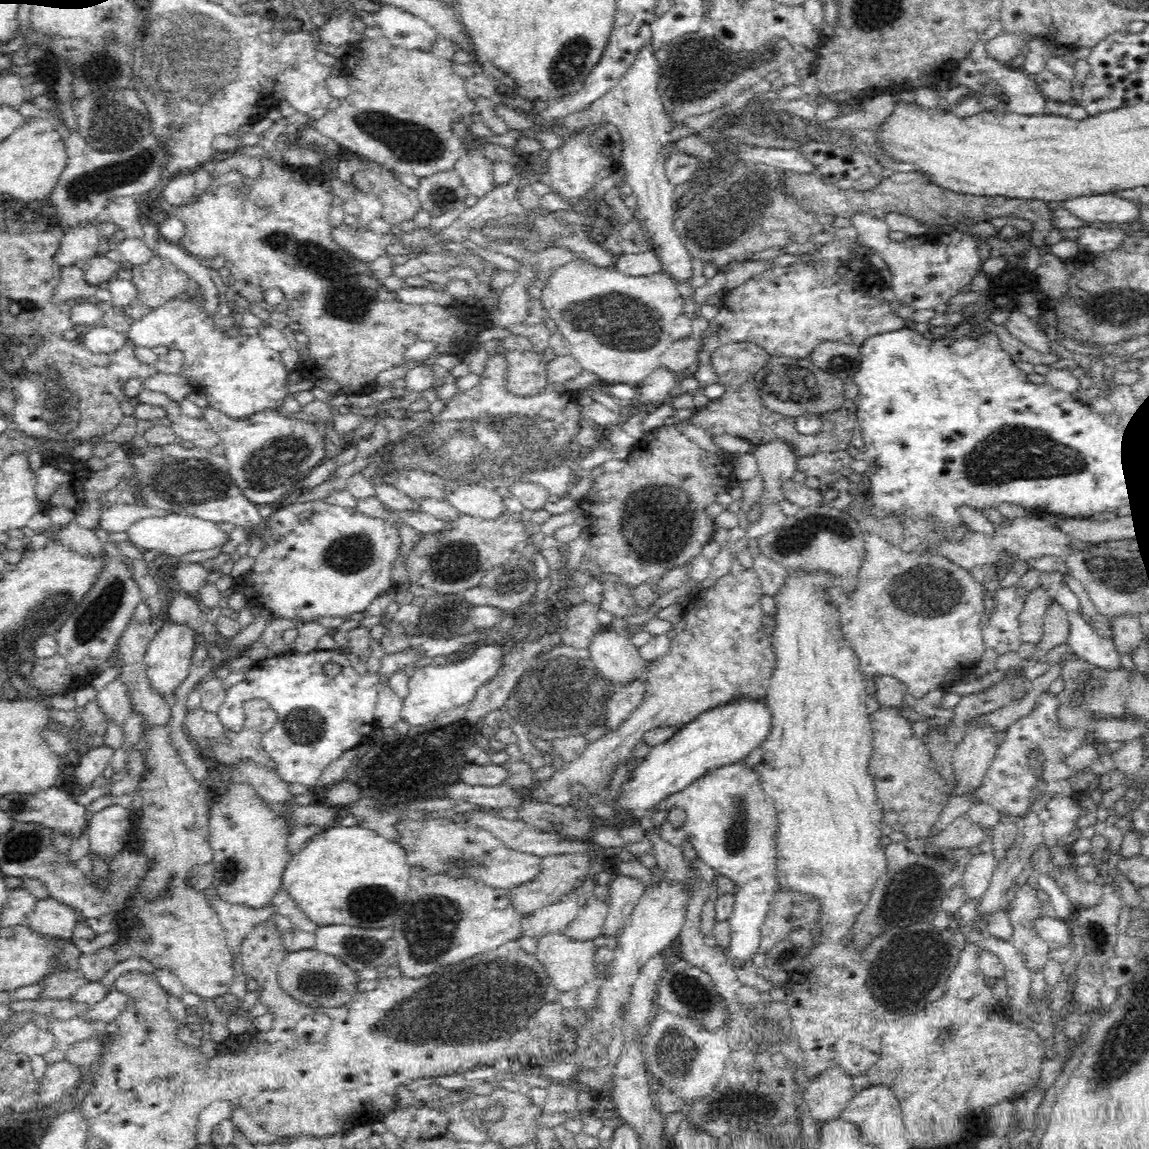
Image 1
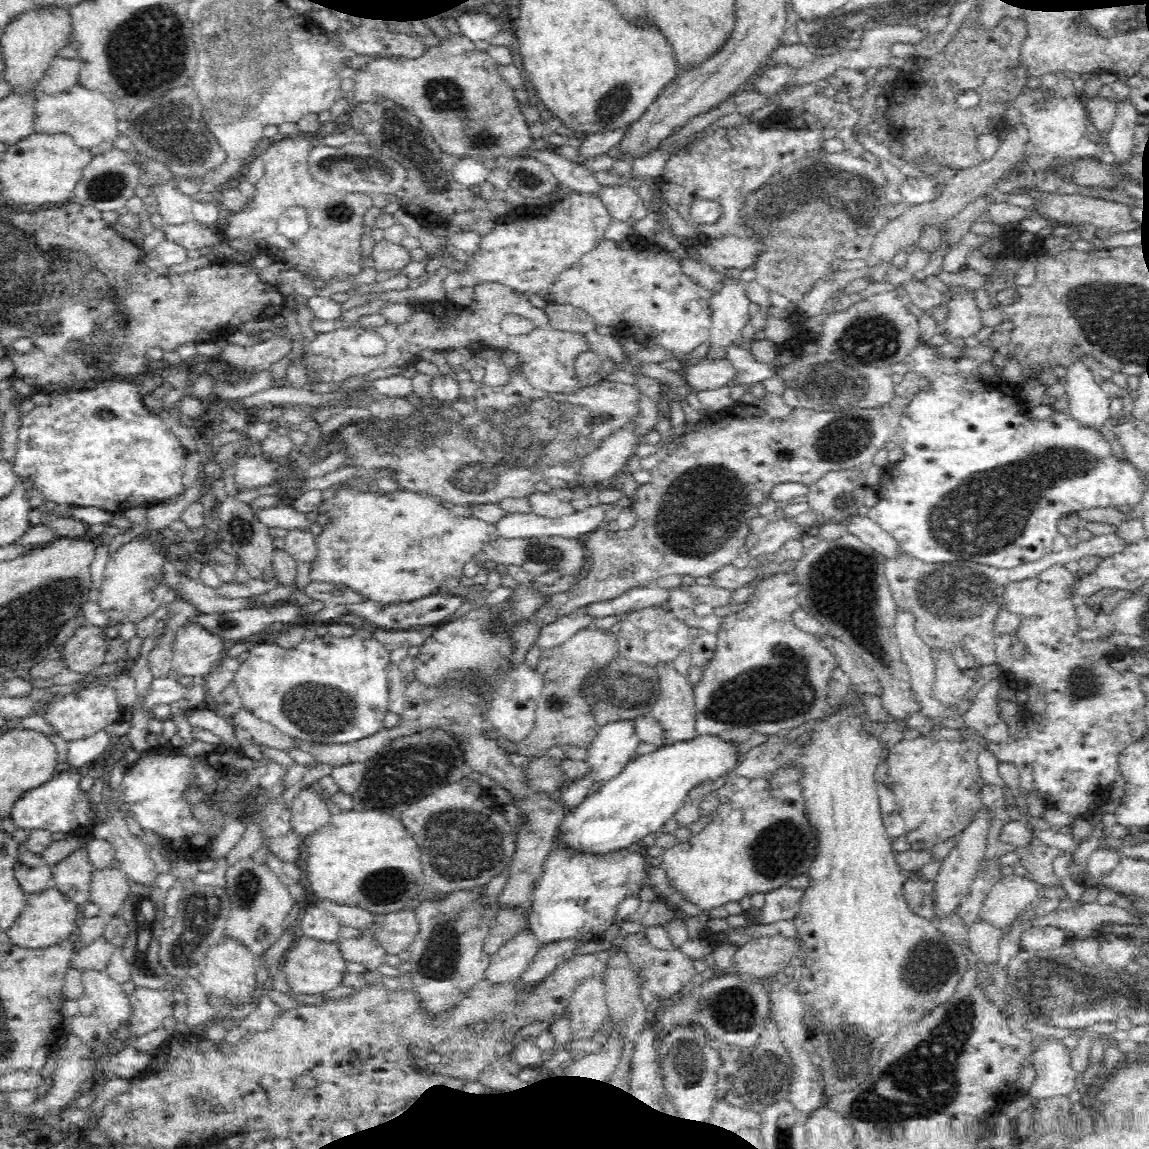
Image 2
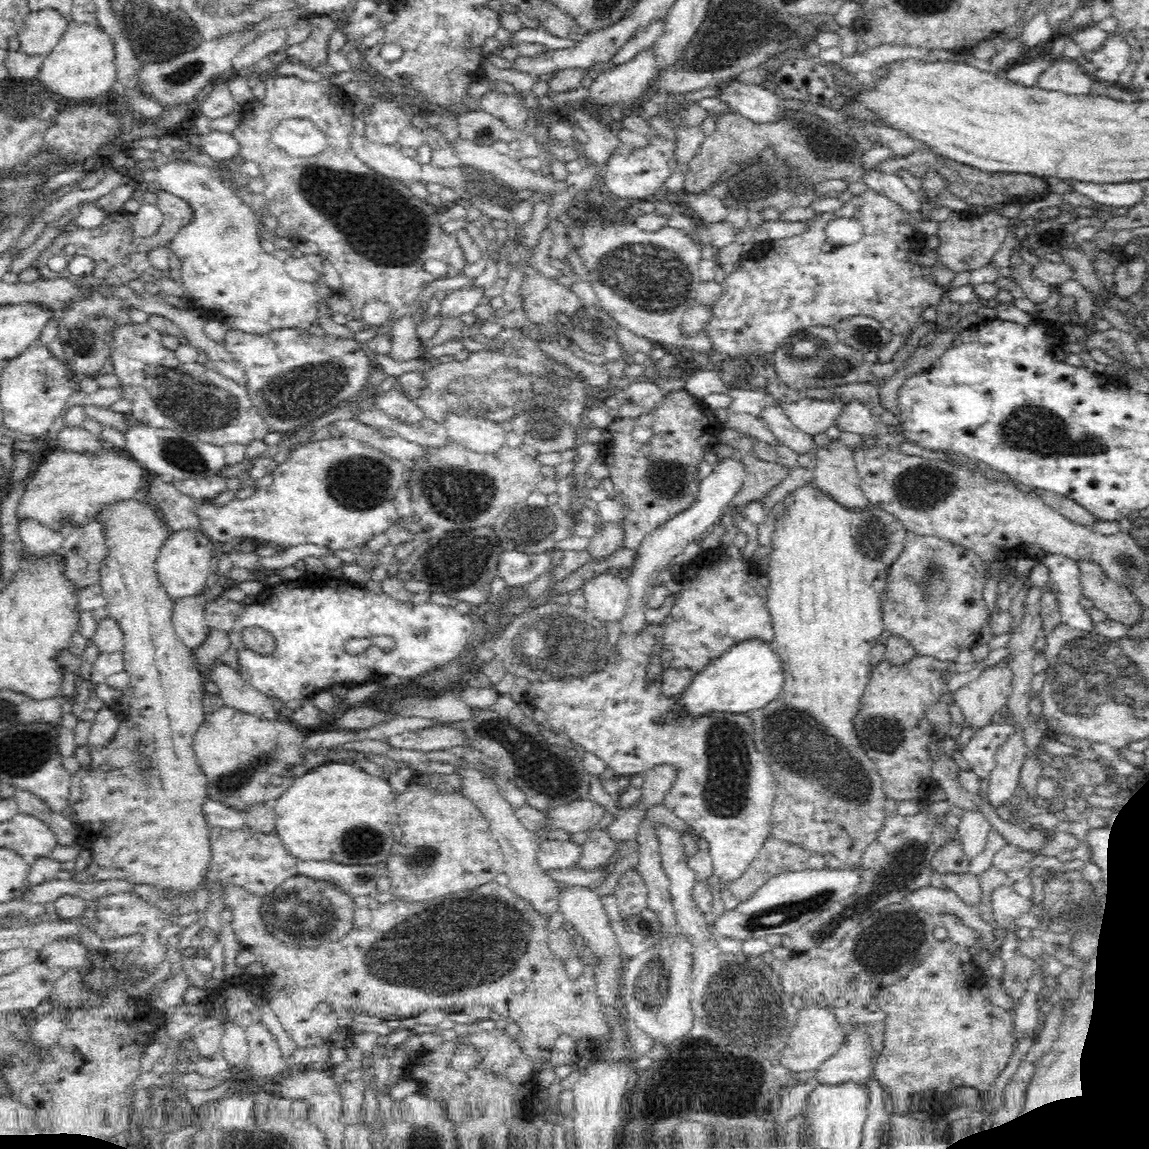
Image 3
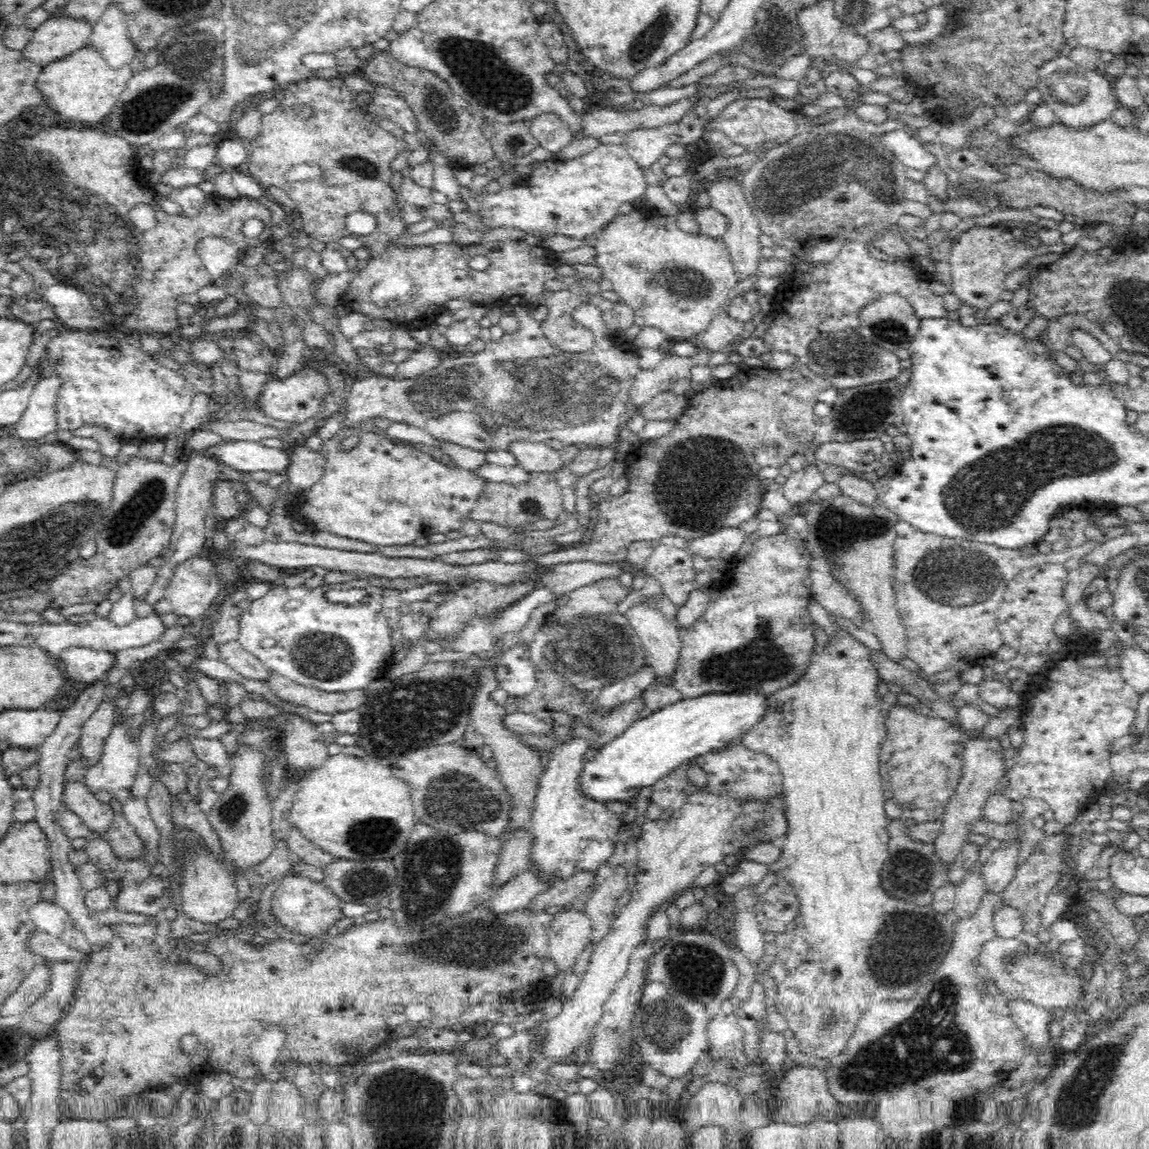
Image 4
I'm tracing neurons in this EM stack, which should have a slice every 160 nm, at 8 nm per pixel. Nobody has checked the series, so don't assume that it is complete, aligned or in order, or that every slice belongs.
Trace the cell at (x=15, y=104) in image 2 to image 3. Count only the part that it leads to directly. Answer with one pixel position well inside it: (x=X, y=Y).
(x=43, y=30)

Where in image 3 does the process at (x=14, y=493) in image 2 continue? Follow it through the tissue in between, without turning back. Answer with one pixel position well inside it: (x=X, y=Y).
(x=34, y=387)

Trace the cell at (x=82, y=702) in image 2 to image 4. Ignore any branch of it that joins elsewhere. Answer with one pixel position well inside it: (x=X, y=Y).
(x=84, y=666)

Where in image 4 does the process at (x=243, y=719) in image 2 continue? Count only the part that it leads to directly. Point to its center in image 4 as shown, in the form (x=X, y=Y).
(x=246, y=665)

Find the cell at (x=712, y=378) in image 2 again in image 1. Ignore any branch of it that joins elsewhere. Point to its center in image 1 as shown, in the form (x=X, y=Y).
(x=681, y=355)

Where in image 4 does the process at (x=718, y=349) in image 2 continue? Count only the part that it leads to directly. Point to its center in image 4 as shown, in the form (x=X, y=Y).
(x=744, y=230)

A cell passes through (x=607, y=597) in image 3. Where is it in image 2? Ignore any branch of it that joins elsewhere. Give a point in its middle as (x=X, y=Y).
(x=676, y=712)

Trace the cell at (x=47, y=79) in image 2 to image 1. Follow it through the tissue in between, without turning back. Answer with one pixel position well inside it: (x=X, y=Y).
(x=6, y=90)

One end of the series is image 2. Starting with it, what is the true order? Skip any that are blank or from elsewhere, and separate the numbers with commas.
2, 4, 1, 3

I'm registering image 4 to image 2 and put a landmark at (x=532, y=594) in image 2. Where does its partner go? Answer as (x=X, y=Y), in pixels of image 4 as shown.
(x=533, y=552)

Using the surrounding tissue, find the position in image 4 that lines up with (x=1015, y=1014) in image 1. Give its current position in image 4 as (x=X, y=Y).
(x=1006, y=1006)

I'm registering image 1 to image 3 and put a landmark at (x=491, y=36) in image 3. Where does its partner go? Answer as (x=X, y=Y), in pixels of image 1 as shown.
(x=448, y=93)

